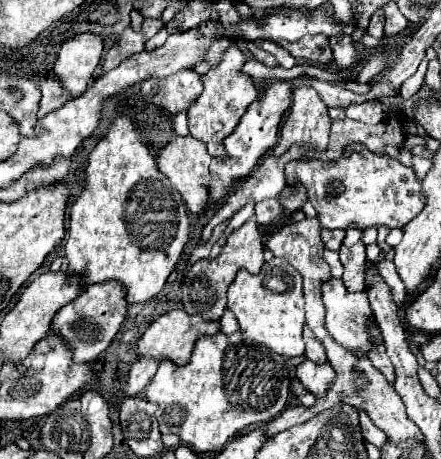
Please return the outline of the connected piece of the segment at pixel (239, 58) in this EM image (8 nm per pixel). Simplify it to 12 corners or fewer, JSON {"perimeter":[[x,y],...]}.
{"perimeter":[[235,43],[201,77],[191,135],[225,159],[223,139],[259,97]]}

